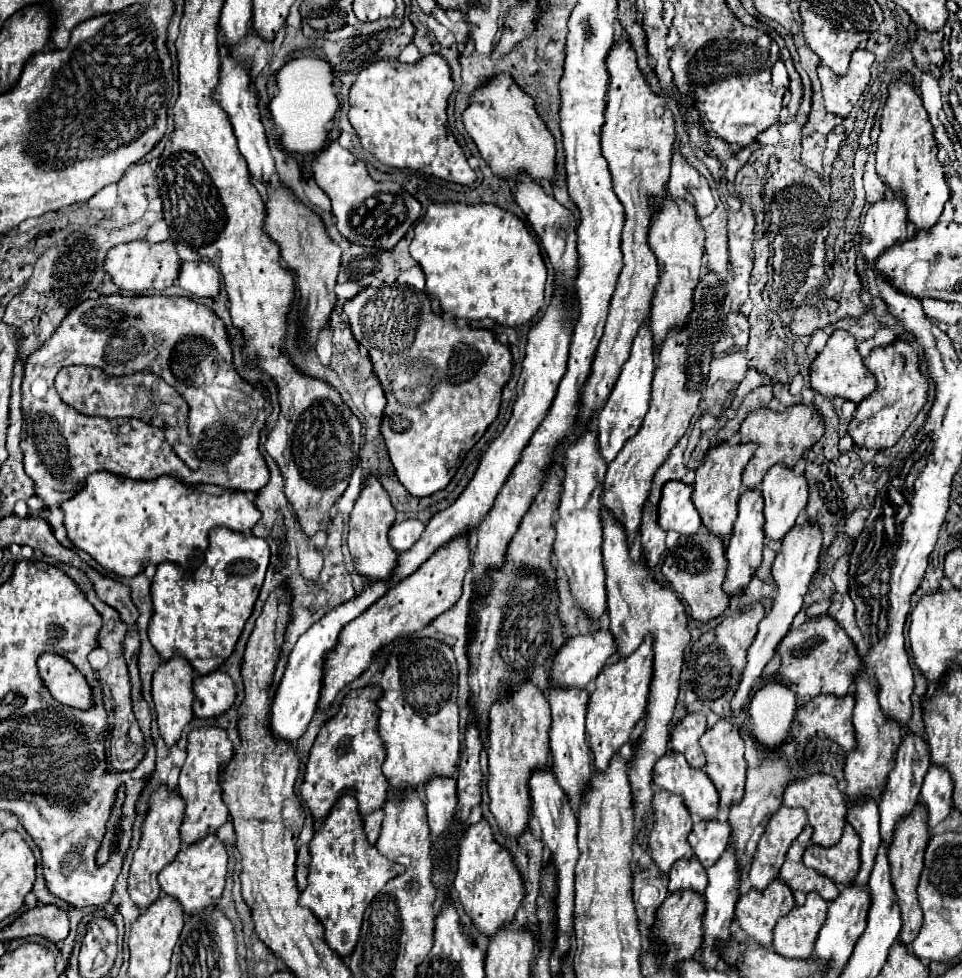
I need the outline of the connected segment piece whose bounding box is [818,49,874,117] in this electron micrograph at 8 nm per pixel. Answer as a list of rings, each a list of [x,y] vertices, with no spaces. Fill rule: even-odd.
[[[856,49],[852,53],[850,69],[844,77],[834,75],[824,65],[818,67],[824,105],[830,113],[846,117],[852,111],[852,107],[856,105],[856,101],[860,99],[862,91],[866,89],[866,85],[870,81],[872,61],[874,61],[874,53],[870,53],[866,49]]]

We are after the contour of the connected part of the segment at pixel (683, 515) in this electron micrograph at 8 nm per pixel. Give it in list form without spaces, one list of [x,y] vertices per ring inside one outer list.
[[[668,481],[662,489],[658,505],[658,525],[664,531],[676,531],[680,535],[694,535],[702,521],[692,505],[692,485],[682,481]]]

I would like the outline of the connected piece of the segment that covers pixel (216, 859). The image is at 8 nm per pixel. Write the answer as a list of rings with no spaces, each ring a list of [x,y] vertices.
[[[210,835],[204,841],[198,841],[190,847],[182,847],[182,849],[184,851],[180,851],[176,855],[176,859],[160,871],[158,883],[160,883],[162,893],[176,897],[176,901],[182,905],[182,913],[192,917],[194,913],[202,913],[202,909],[214,907],[220,901],[222,889],[226,883],[228,855],[216,835]]]

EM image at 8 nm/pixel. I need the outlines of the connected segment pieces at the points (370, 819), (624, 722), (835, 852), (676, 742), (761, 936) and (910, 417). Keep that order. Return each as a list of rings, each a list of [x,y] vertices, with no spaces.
[[[376,809],[374,813],[370,815],[364,815],[364,831],[366,831],[366,837],[368,841],[374,845],[378,835],[380,835],[380,827],[382,827],[382,819],[384,819],[384,811],[382,809]]]
[[[650,637],[626,659],[618,659],[614,665],[606,665],[596,677],[596,691],[590,695],[586,707],[586,735],[594,753],[596,771],[606,771],[610,759],[630,741],[634,725],[644,717],[648,687],[652,679],[652,641]]]
[[[846,825],[838,845],[822,847],[810,843],[804,851],[804,865],[830,877],[836,885],[840,883],[846,885],[854,879],[854,875],[860,869],[858,849],[860,849],[858,835],[854,833],[854,829],[850,829],[850,825]]]
[[[690,713],[682,721],[678,721],[670,733],[670,745],[672,751],[678,751],[686,757],[690,767],[702,769],[704,757],[698,739],[706,731],[706,717],[702,713]]]
[[[774,879],[762,893],[750,889],[742,893],[736,905],[736,921],[740,929],[760,945],[772,943],[776,921],[794,907],[792,889],[780,879]]]
[[[894,341],[890,345],[874,349],[864,365],[876,377],[876,391],[858,403],[854,419],[848,423],[848,435],[854,439],[854,445],[860,449],[884,451],[892,447],[908,425],[914,421],[918,411],[924,407],[928,397],[928,381],[918,369],[918,353],[906,341]]]

